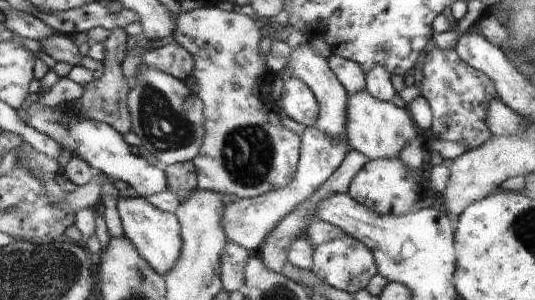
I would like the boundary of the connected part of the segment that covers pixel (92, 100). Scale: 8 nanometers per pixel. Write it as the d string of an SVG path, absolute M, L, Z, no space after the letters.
M106 54L103 61L104 73L102 77L98 81L84 85L84 93L76 102L76 107L81 117L106 123L123 136L131 131L130 115L128 115L128 107L126 107L130 83L123 75L121 64L121 58Z

